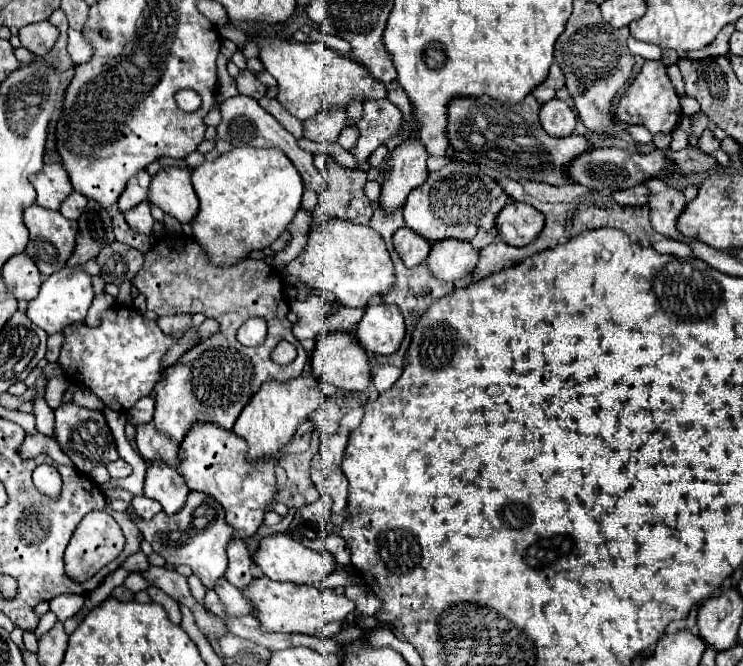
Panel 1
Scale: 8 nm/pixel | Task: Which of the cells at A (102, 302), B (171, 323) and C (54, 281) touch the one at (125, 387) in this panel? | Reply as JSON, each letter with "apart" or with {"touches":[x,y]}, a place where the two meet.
{"A":{"touches":[100,319]},"B":{"touches":[163,331]},"C":{"touches":[71,324]}}

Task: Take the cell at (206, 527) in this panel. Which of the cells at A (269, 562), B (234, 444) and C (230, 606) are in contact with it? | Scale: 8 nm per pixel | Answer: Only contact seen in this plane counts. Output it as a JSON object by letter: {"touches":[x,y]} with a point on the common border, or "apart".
{"A":"apart","B":{"touches":[219,505]},"C":{"touches":[217,580]}}

